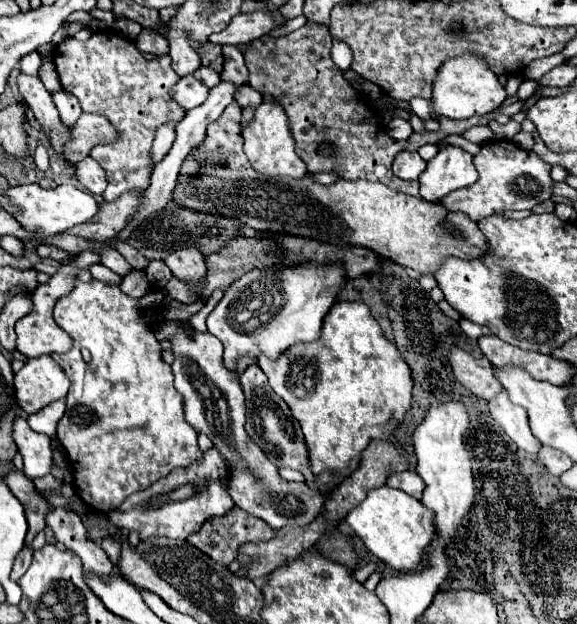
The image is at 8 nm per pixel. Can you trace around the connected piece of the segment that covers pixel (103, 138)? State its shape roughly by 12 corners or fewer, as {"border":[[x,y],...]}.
{"border":[[85,114],[69,128],[65,148],[71,164],[93,146],[111,144],[117,130],[103,116]]}

